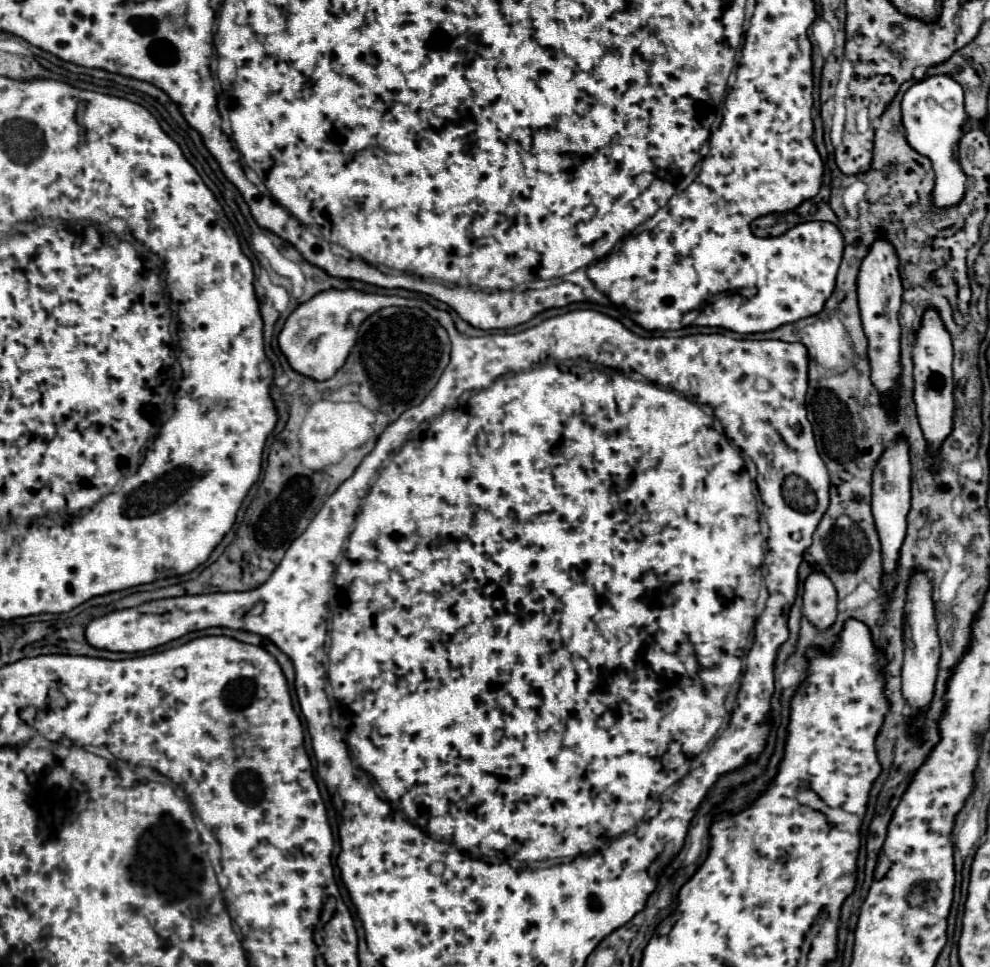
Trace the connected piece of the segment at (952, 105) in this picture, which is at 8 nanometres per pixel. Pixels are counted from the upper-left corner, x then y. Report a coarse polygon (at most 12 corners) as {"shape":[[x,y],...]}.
{"shape":[[947,75],[901,101],[909,145],[935,171],[933,203],[965,193],[959,139],[971,129],[963,89]]}

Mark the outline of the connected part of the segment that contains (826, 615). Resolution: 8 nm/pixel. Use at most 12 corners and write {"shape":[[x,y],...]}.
{"shape":[[811,571],[803,585],[803,615],[817,627],[833,625],[833,583]]}

